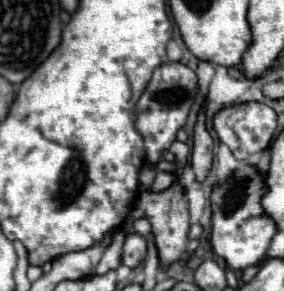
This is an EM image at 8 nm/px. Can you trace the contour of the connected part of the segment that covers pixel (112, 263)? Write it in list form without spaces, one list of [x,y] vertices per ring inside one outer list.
[[[116,231],[116,233],[112,235],[110,245],[104,249],[104,255],[102,255],[100,263],[96,265],[96,269],[94,269],[92,273],[102,275],[102,273],[106,273],[106,271],[110,271],[110,269],[118,269],[120,257],[122,257],[122,245],[124,245],[124,239],[126,239],[126,233],[124,233],[124,231]]]

